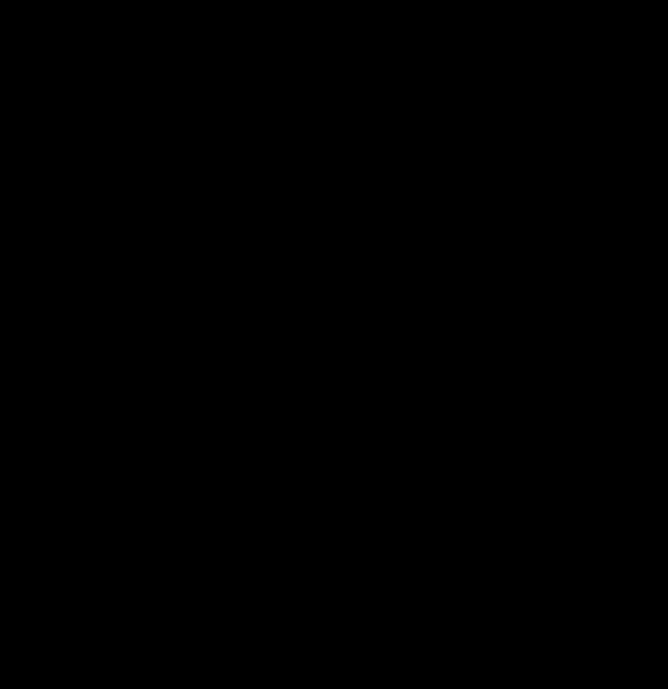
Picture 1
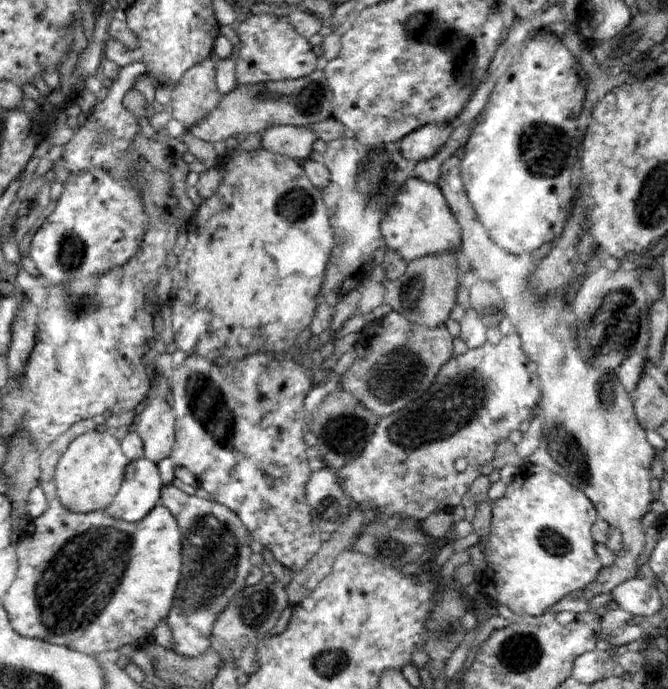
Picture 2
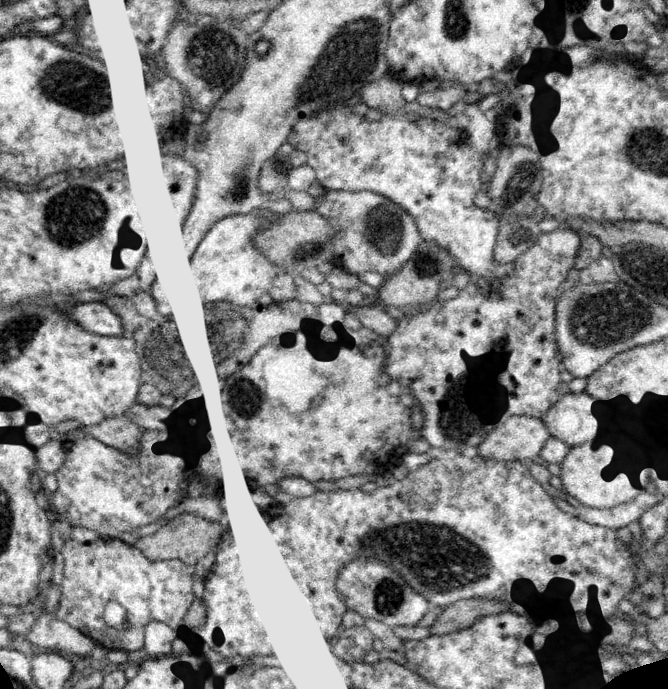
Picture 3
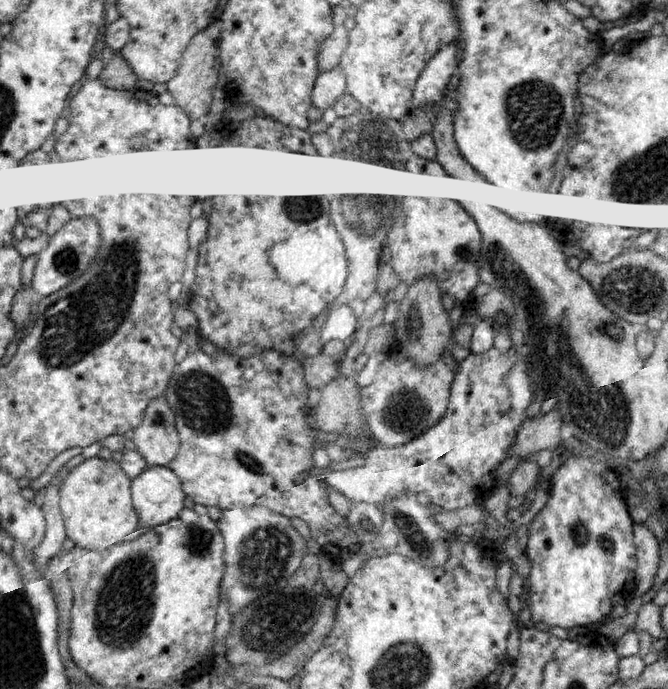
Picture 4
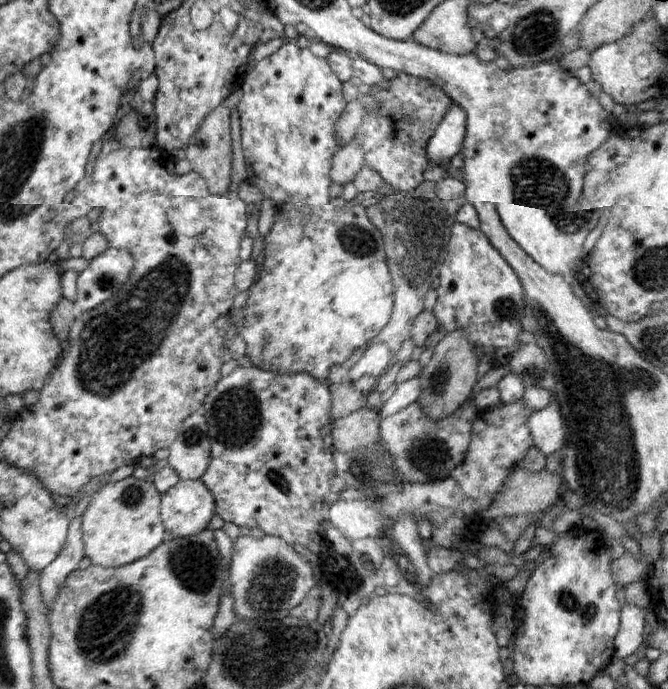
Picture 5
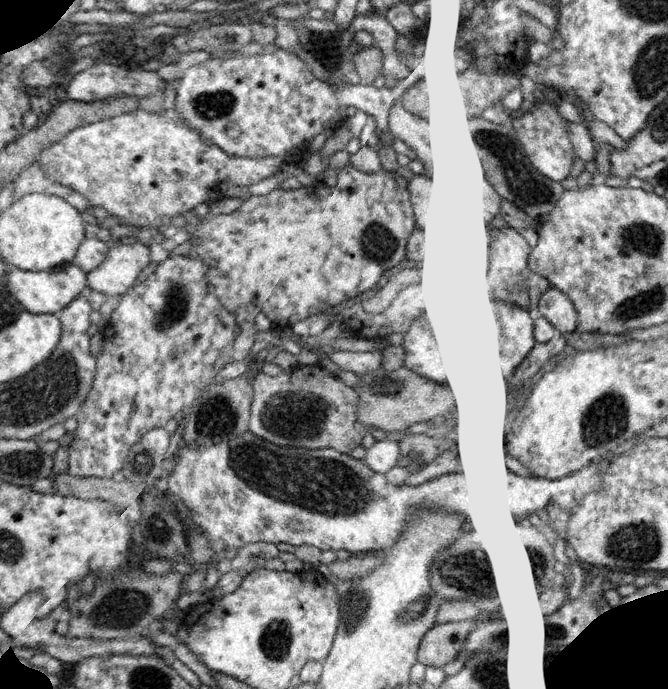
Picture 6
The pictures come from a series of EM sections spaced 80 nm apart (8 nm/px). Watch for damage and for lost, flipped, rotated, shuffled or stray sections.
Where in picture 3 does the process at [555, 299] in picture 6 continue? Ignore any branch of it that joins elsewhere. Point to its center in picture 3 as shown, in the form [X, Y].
[99, 317]

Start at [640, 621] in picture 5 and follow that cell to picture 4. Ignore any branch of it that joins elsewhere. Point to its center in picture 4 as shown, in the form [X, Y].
[648, 548]

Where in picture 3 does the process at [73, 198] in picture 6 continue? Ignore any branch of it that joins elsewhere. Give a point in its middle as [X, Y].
[616, 517]

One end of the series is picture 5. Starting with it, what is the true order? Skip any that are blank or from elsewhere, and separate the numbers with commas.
5, 4, 3, 2, 6

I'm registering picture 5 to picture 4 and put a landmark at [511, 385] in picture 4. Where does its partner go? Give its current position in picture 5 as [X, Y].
[545, 429]

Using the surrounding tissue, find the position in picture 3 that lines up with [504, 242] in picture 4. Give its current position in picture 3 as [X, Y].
[216, 194]

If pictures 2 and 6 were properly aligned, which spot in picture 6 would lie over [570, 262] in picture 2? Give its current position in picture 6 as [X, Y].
[532, 500]

